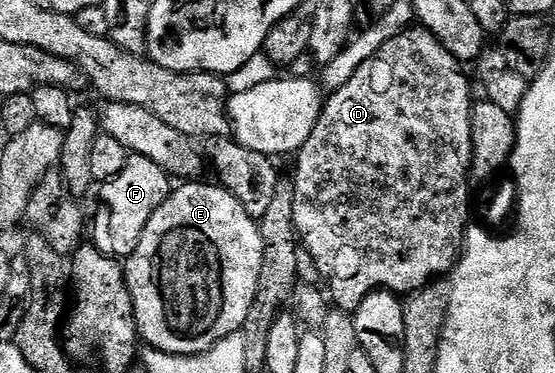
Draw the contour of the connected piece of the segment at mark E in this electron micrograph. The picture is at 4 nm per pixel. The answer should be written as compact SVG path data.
M190 180L179 185L179 190L171 189L170 197L148 220L136 252L124 262L138 337L149 349L165 354L192 356L211 350L220 340L241 331L256 299L265 248L259 223L225 186L206 181Z

